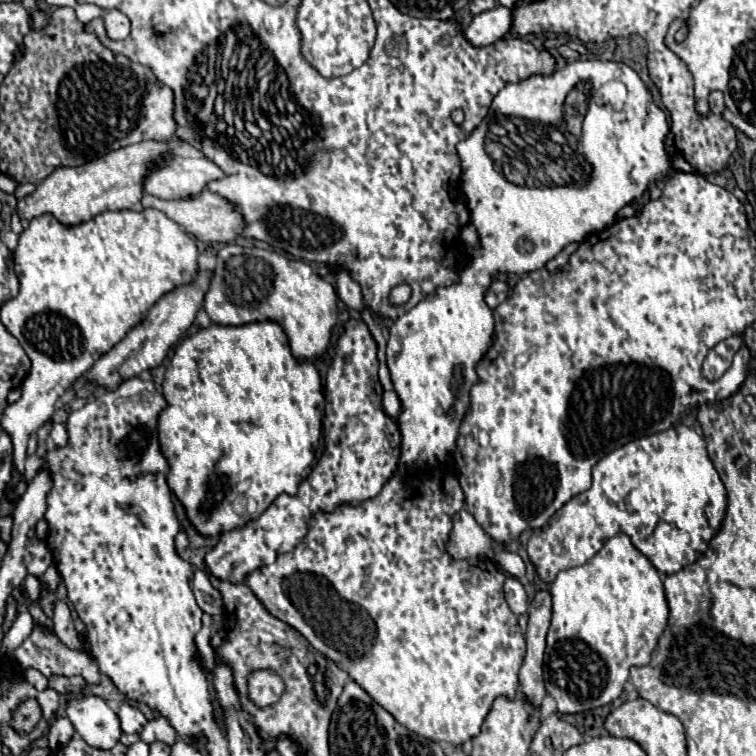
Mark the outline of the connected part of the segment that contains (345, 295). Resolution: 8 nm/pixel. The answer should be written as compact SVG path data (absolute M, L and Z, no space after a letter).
M345 270L337 272L337 294L349 308L353 308L357 312L361 312L365 308L365 302L361 296L361 286L357 282L353 282Z

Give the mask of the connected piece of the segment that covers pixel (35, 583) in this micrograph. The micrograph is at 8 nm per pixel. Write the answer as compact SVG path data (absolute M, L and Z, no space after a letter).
M27 576L23 582L25 590L27 590L27 598L31 602L39 602L39 594L41 594L41 582L37 576Z

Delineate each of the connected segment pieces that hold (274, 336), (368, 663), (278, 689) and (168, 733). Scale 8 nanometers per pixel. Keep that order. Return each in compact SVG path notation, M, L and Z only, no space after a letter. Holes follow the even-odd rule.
M265 320L265 322L251 322L243 326L221 326L221 324L211 324L207 328L199 328L195 334L187 336L177 348L171 358L171 364L167 366L165 380L163 380L163 396L167 400L167 408L159 416L159 442L165 458L169 460L171 472L167 476L167 482L175 496L181 500L181 504L187 510L187 518L191 524L199 530L199 534L205 536L217 536L221 532L245 526L249 520L259 518L269 504L283 492L287 494L297 494L299 482L305 478L305 470L309 470L313 458L315 458L315 448L321 436L321 418L323 418L323 408L325 408L325 398L323 398L323 386L317 368L309 360L297 360L291 354L289 340L283 332L283 328L277 322ZM249 482L247 490L241 490L239 484Z
M399 466L397 472L387 480L383 490L373 500L363 500L361 504L339 504L333 512L315 512L309 520L309 528L301 544L295 546L295 550L277 556L277 562L263 566L261 570L255 570L247 576L245 584L253 590L253 594L265 604L265 608L285 624L293 626L297 632L301 632L309 644L323 652L327 658L331 658L341 670L345 670L373 700L377 700L387 712L395 716L395 720L409 730L435 740L435 742L449 742L453 746L461 746L473 736L477 736L493 700L497 696L509 696L513 698L519 688L519 668L525 658L525 638L519 630L517 616L509 610L503 594L503 582L505 574L497 568L491 572L483 562L473 560L453 560L445 552L445 540L449 540L449 532L453 528L453 512L459 512L463 508L463 490L457 482L457 476L447 466L429 466L427 468L405 468Z
M257 670L249 676L249 698L265 708L279 700L283 694L283 680L271 670Z
M157 716L155 720L147 722L147 726L143 728L143 732L139 734L143 742L151 744L153 740L161 740L161 742L167 742L167 744L173 744L177 740L177 732L175 728L163 718L163 716Z

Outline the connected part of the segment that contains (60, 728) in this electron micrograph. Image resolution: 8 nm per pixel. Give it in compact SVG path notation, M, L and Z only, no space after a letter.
M67 718L53 720L51 730L49 730L49 748L57 750L57 748L65 746L71 740L73 732L75 732L75 728L73 728L73 724Z

